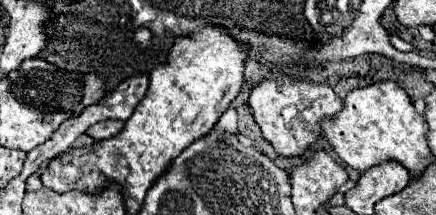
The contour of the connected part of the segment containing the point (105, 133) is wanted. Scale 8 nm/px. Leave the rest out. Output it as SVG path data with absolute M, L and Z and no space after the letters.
M105 119L103 123L97 123L95 127L89 127L89 129L87 129L87 135L93 137L95 141L101 141L101 139L109 139L109 137L117 135L123 127L125 127L125 121Z

